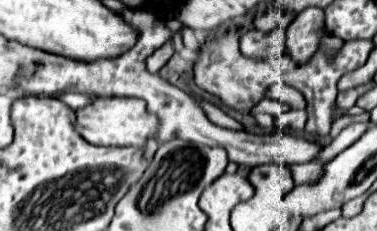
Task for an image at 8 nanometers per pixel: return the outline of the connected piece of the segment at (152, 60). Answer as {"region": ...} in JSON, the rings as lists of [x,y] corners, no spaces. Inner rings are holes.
{"region":[[[168,42],[168,44],[164,44],[162,48],[158,48],[148,60],[146,60],[146,66],[148,66],[148,70],[150,72],[158,72],[170,58],[172,58],[172,54],[174,54],[174,48],[172,48],[172,42]]]}

